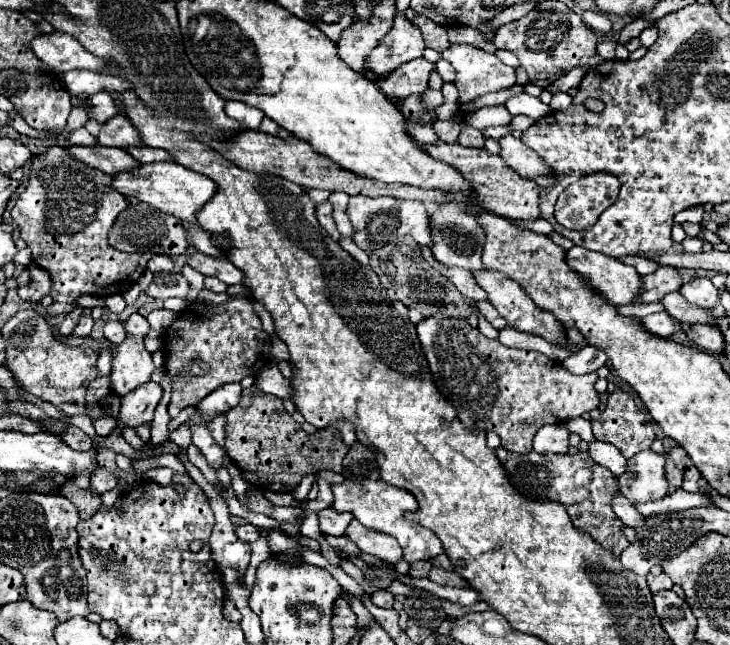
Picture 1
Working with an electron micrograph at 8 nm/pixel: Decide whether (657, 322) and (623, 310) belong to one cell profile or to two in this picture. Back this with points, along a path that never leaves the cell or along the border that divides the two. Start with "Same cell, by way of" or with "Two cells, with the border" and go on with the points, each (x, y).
Two cells, with the border (638, 319), (642, 319), (642, 317), (648, 317), (648, 315), (652, 315), (652, 313), (661, 313), (662, 311), (666, 310)

